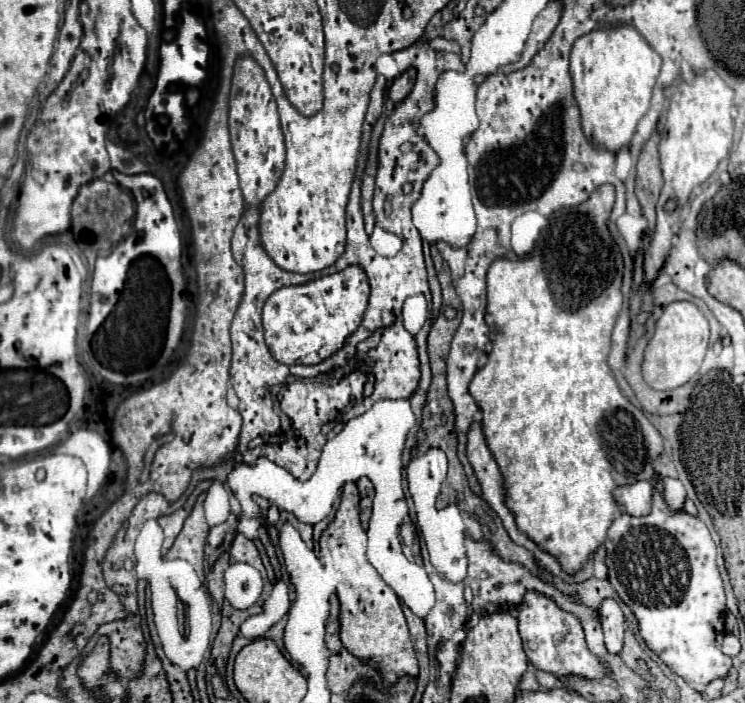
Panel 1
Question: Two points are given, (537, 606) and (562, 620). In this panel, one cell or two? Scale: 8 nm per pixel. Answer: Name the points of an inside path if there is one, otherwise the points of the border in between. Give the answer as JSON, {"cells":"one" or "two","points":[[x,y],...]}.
{"cells":"one","points":[[549,625]]}

